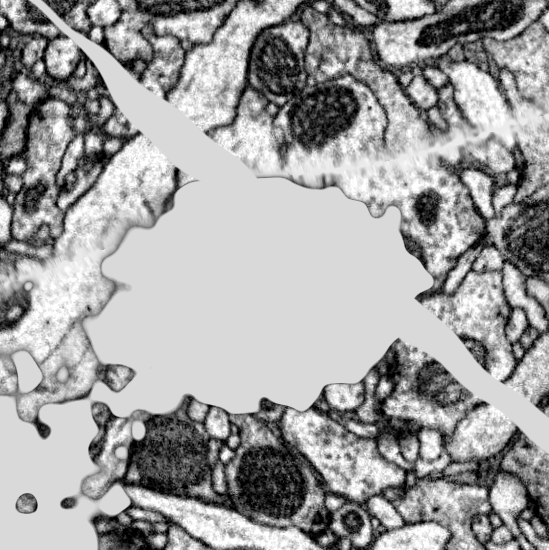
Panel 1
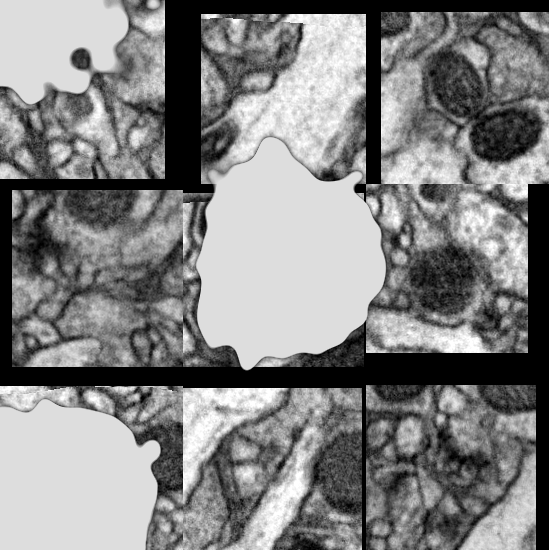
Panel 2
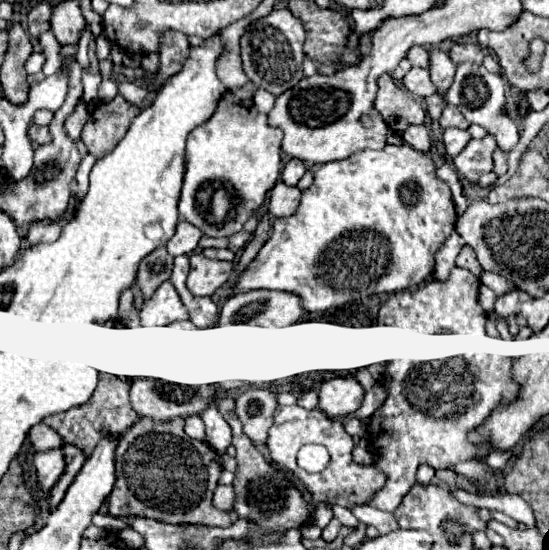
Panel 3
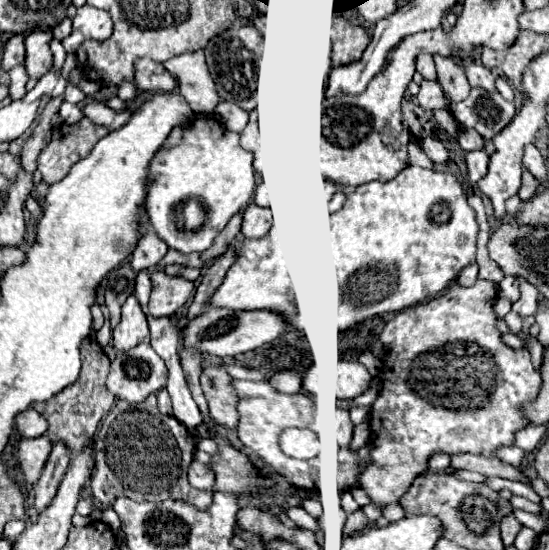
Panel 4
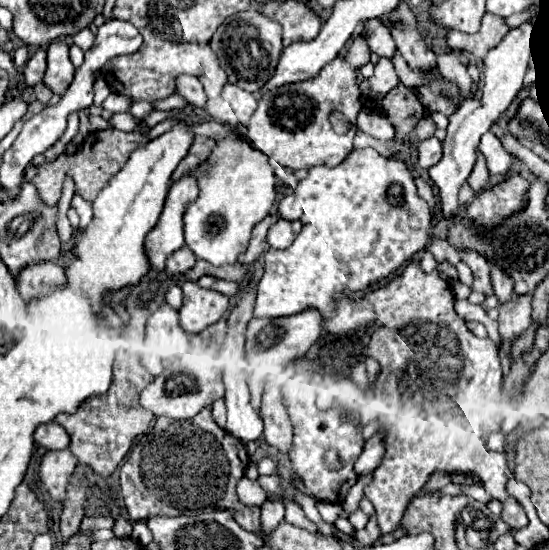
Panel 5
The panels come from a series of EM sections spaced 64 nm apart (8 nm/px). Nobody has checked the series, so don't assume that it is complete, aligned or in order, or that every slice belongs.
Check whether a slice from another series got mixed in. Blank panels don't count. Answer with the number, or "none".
none

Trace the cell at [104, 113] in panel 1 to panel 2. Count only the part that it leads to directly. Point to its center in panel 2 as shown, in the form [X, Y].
[468, 470]

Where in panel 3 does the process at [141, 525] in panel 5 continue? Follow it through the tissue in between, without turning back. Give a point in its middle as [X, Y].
[131, 538]

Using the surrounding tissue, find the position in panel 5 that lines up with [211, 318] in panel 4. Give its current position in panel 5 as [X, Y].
[253, 331]

